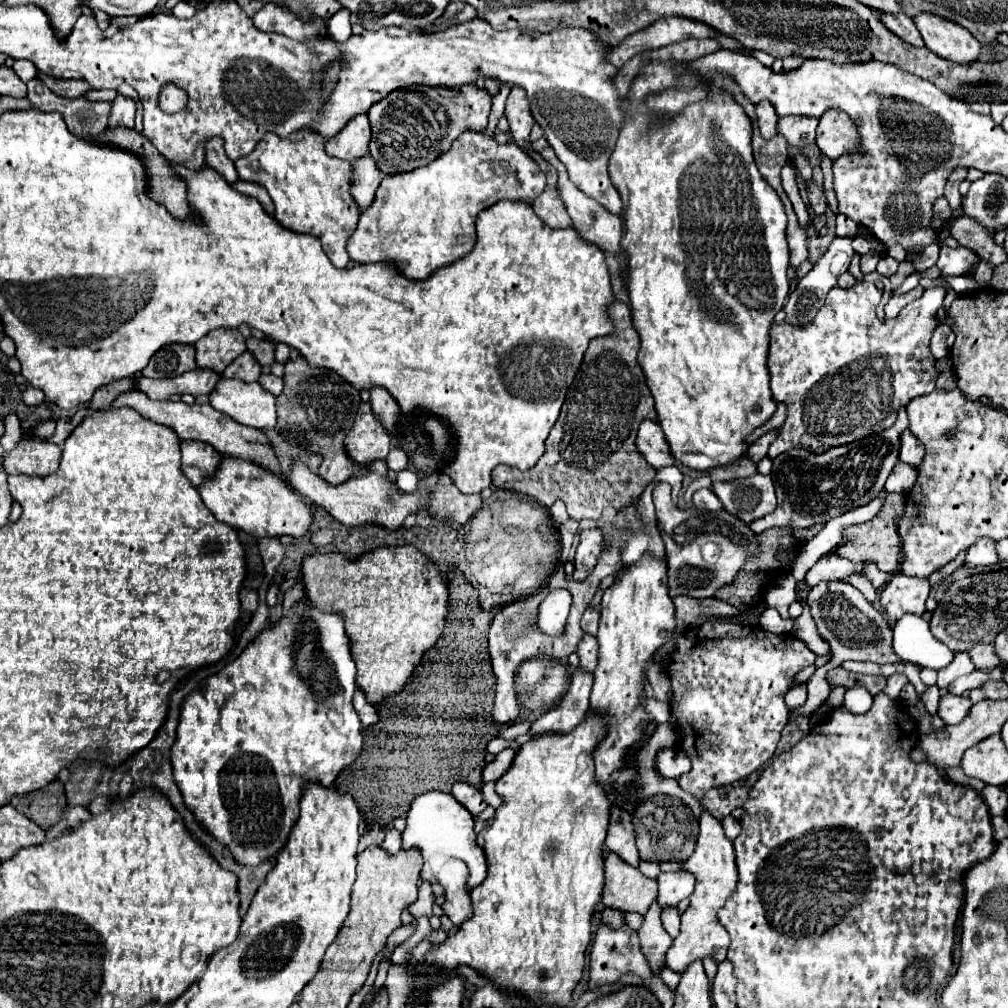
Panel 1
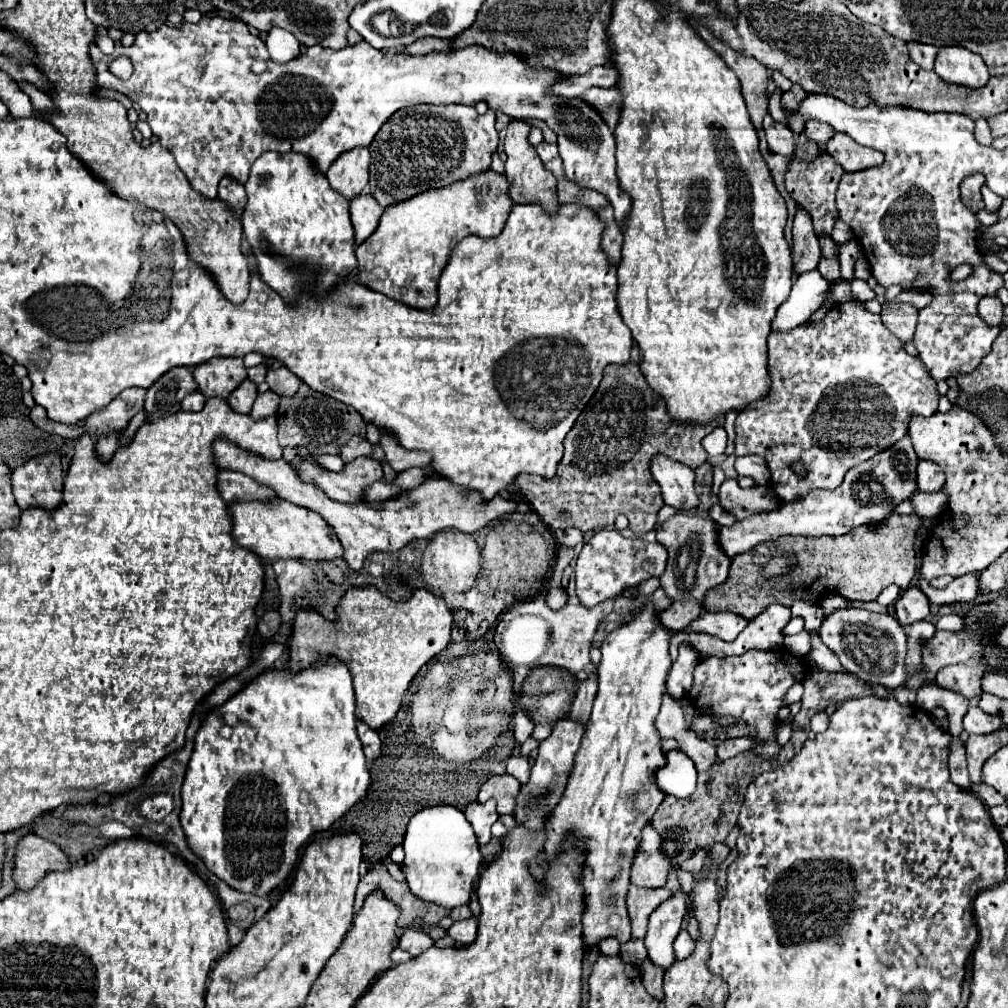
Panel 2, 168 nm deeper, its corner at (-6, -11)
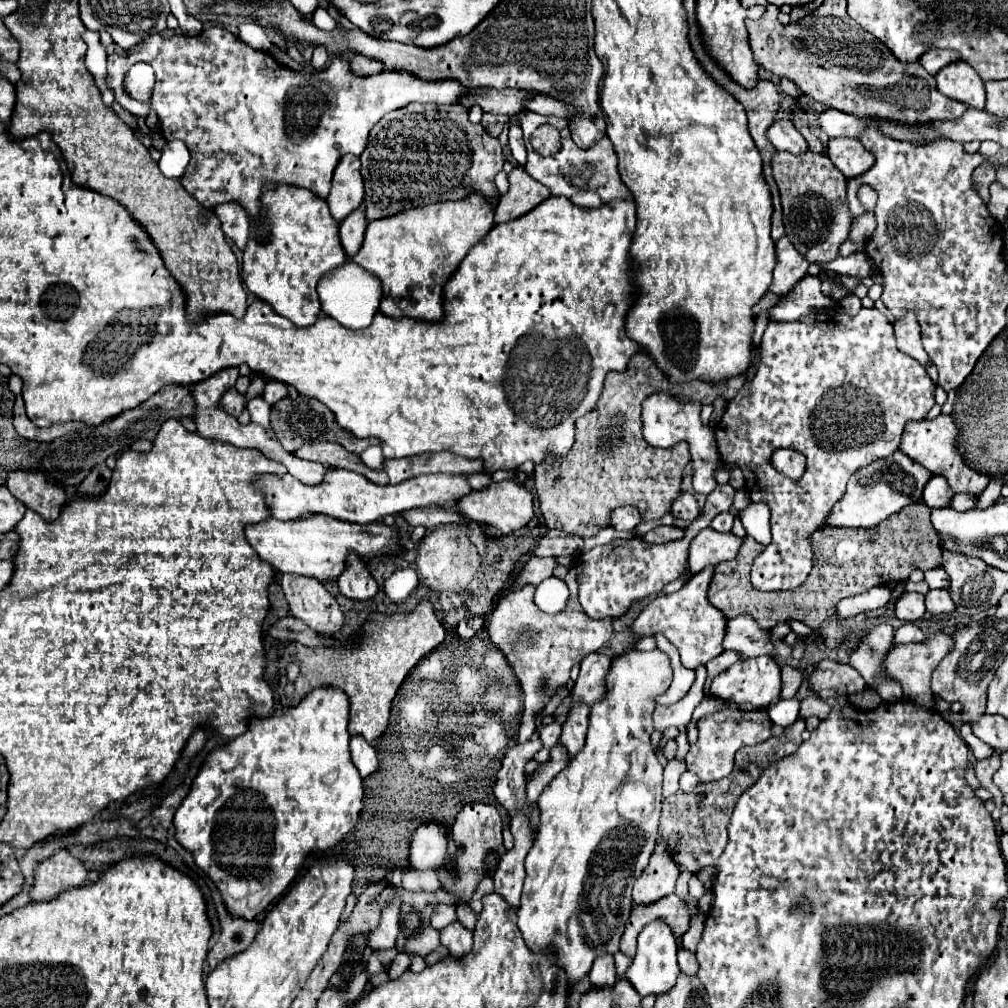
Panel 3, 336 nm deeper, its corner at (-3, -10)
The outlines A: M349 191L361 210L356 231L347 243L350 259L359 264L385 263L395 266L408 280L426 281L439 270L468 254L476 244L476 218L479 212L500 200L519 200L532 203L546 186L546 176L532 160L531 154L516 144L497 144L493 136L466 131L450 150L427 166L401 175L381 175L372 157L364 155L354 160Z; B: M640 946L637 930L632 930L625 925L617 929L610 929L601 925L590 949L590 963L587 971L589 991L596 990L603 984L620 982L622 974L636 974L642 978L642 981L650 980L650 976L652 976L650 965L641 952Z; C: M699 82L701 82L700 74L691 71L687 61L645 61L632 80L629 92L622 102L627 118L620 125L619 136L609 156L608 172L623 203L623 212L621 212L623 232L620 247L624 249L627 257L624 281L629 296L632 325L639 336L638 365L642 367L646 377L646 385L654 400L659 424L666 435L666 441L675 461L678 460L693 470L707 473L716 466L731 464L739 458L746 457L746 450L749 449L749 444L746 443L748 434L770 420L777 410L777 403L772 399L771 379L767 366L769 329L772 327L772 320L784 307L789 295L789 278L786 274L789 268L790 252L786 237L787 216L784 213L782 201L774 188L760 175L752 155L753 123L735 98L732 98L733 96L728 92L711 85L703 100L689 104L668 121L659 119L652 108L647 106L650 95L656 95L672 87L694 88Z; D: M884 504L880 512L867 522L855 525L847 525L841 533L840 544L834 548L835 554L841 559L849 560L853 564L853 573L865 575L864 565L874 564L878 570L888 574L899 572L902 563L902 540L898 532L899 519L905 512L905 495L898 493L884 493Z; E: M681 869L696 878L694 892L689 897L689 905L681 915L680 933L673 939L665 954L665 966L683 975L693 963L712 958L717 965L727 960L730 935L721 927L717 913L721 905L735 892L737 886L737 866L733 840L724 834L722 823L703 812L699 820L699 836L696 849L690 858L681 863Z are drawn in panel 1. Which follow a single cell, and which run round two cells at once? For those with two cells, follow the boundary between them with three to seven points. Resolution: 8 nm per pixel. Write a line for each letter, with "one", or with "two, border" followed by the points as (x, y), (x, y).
A: two, border (384, 175), (374, 192), (371, 203), (361, 211)
B: one
C: one
D: one
E: one

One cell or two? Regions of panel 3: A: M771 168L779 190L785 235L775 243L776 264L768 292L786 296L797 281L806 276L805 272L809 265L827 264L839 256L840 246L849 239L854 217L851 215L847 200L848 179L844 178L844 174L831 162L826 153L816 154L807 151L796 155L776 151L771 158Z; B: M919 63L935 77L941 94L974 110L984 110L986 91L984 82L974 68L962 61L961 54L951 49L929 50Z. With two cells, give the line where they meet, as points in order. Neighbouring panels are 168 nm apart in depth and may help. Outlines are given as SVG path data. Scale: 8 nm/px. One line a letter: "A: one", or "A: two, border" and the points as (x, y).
A: two, border (786, 234), (790, 243), (810, 264)
B: two, border (961, 61), (955, 60), (945, 65), (935, 76)

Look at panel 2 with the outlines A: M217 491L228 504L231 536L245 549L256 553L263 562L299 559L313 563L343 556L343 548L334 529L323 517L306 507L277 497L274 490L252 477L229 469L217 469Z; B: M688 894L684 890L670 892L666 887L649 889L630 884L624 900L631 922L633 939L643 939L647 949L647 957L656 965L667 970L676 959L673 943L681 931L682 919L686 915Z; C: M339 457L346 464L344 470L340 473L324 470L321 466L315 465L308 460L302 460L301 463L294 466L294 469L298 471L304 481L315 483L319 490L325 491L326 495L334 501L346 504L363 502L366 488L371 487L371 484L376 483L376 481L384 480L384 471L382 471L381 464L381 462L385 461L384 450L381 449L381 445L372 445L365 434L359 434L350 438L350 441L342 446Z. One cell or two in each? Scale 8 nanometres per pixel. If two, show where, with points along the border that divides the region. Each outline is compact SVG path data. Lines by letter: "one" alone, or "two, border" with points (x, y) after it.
A: two, border (276, 497), (273, 496), (267, 501), (251, 499), (233, 501), (228, 504)
B: two, border (671, 892), (649, 915), (643, 939)
C: two, border (381, 461), (367, 455), (362, 455), (346, 464)

